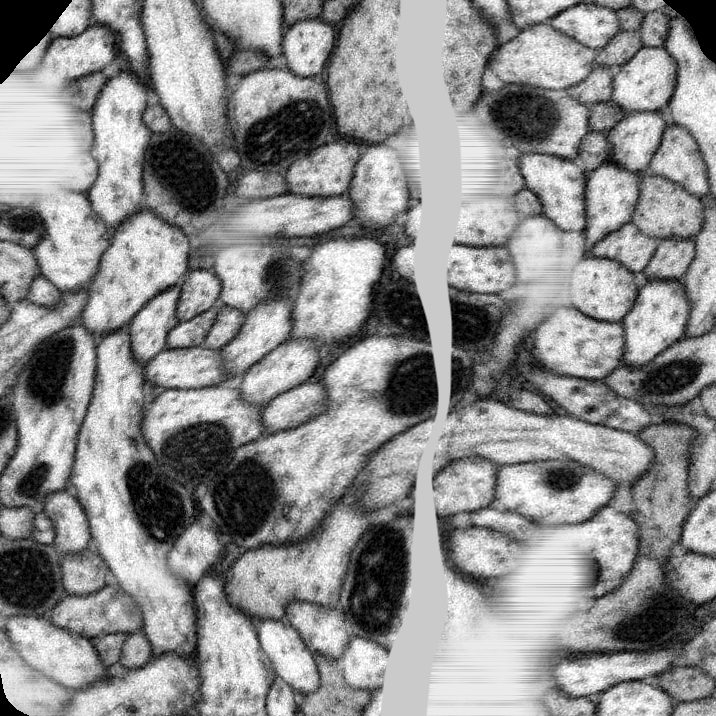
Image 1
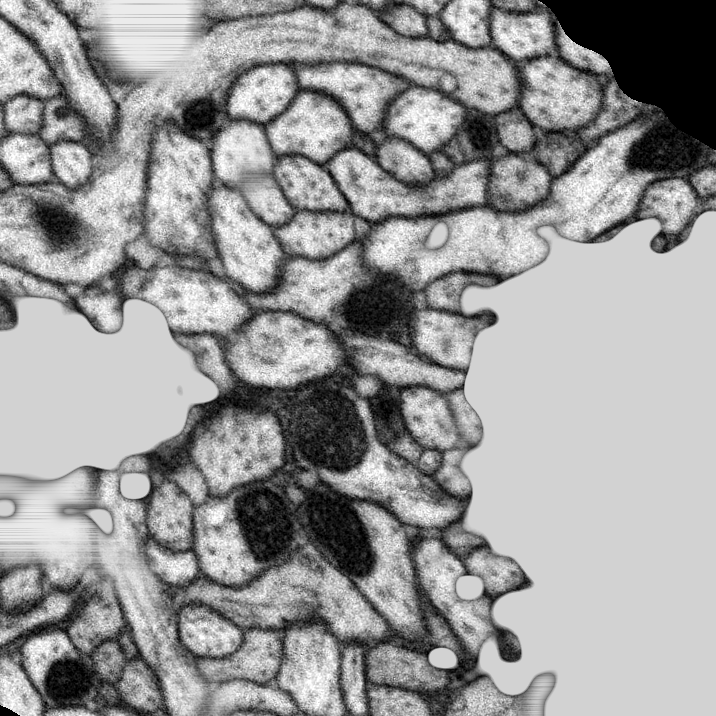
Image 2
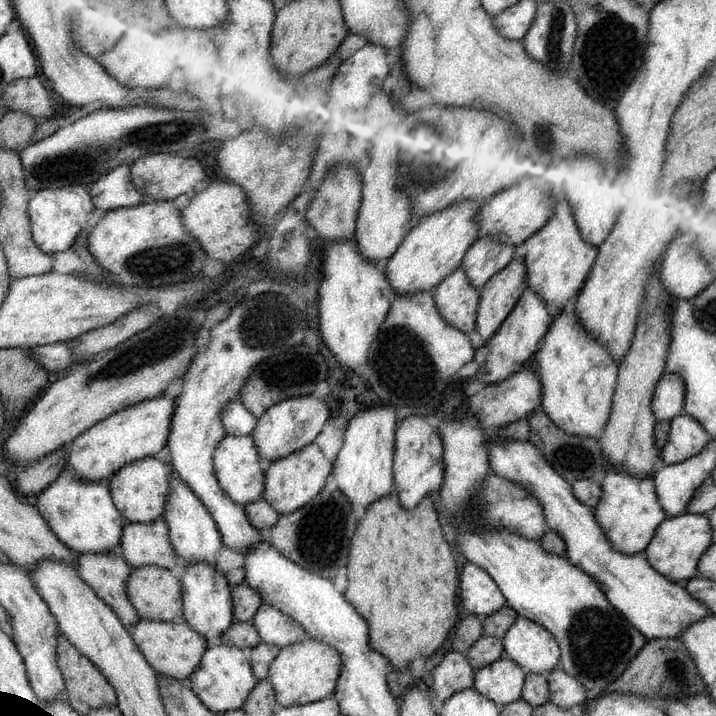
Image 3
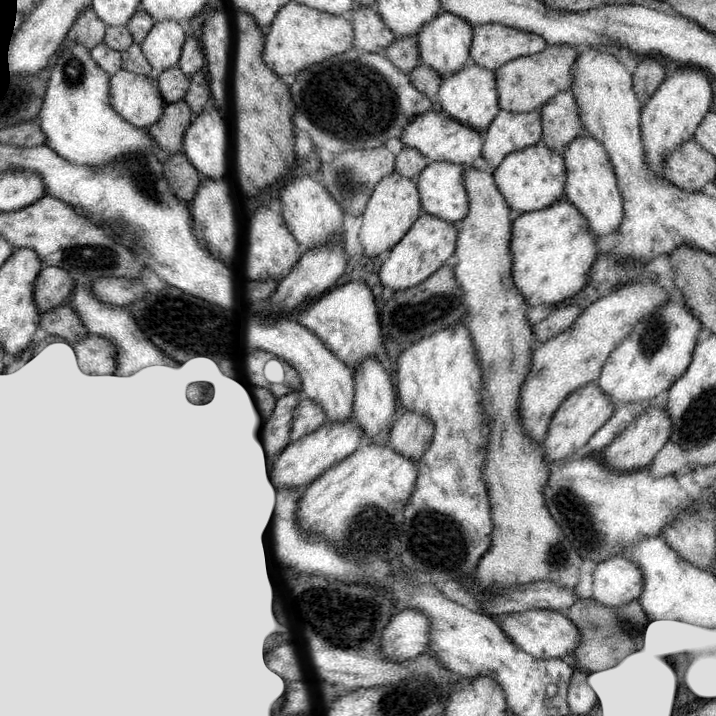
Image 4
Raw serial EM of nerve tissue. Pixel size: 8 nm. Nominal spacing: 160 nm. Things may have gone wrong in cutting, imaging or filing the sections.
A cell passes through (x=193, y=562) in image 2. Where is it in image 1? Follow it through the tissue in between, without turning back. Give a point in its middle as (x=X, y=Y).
(x=517, y=526)

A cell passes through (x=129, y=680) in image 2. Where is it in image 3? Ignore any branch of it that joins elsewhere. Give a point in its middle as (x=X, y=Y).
(x=0, y=170)

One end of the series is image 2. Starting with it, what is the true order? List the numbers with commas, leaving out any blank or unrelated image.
2, 3, 1, 4

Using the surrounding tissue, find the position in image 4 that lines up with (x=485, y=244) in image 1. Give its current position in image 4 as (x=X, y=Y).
(x=410, y=235)

